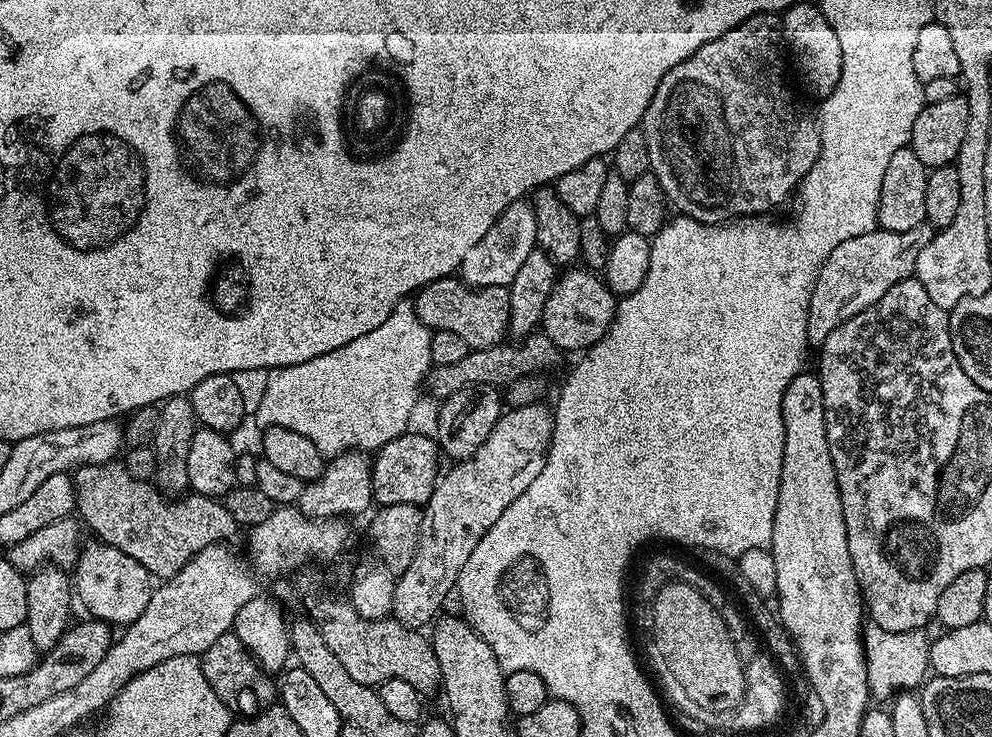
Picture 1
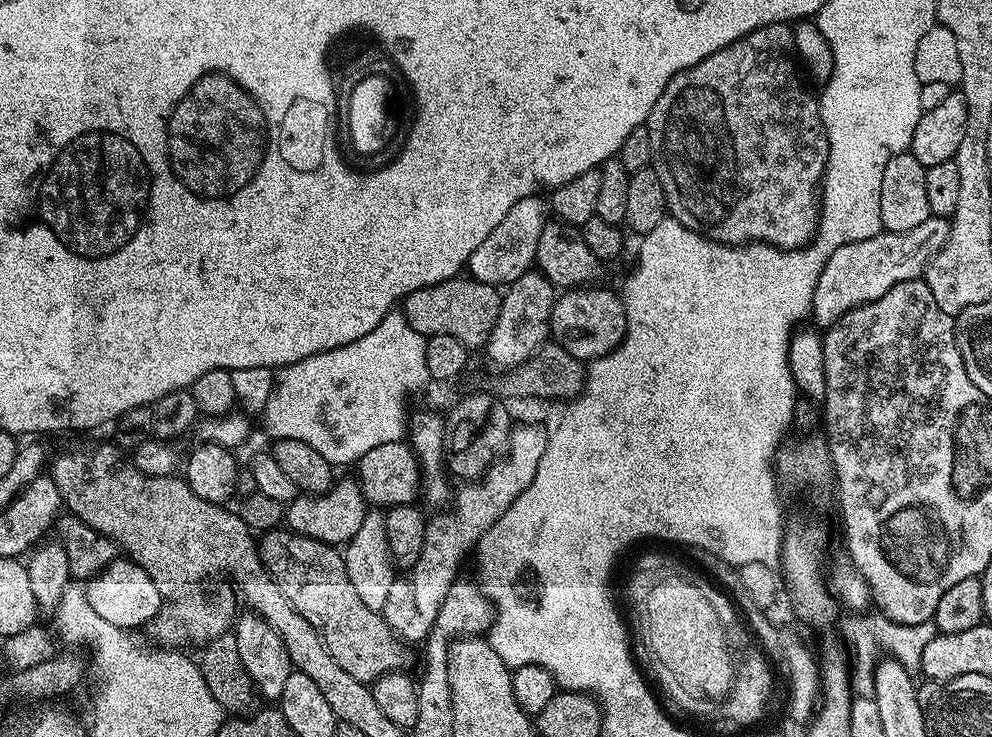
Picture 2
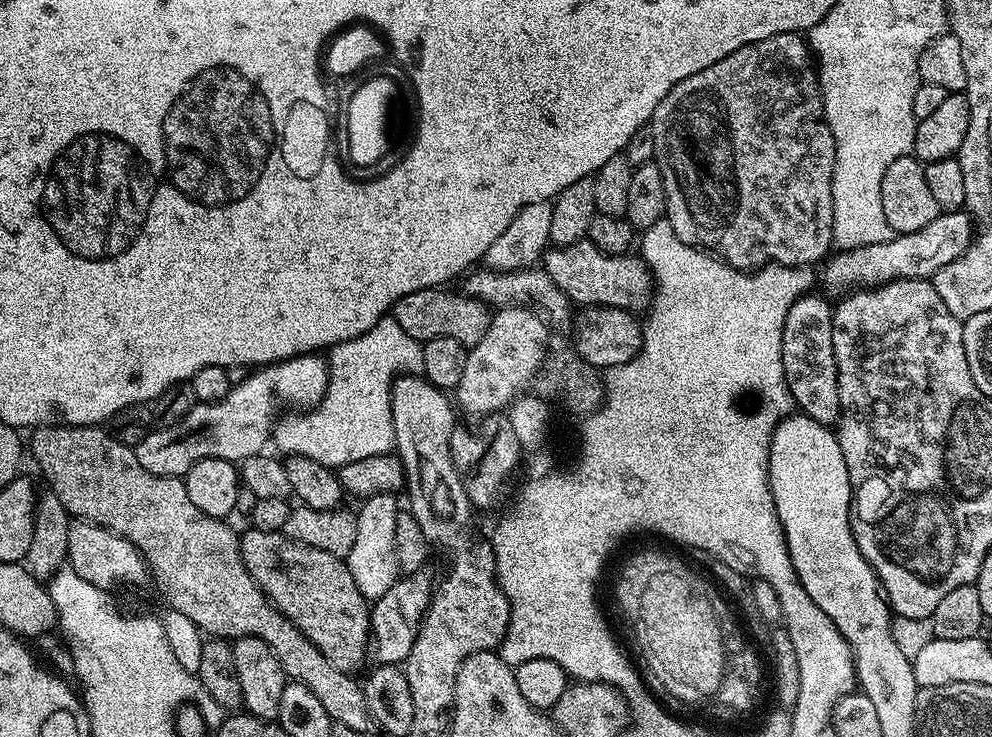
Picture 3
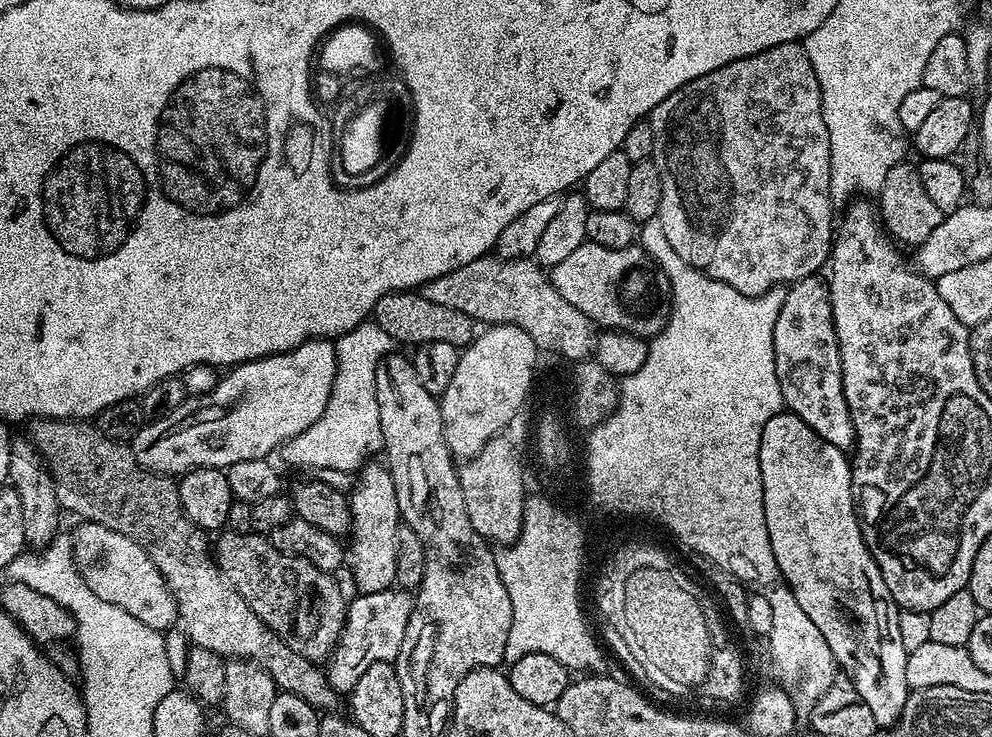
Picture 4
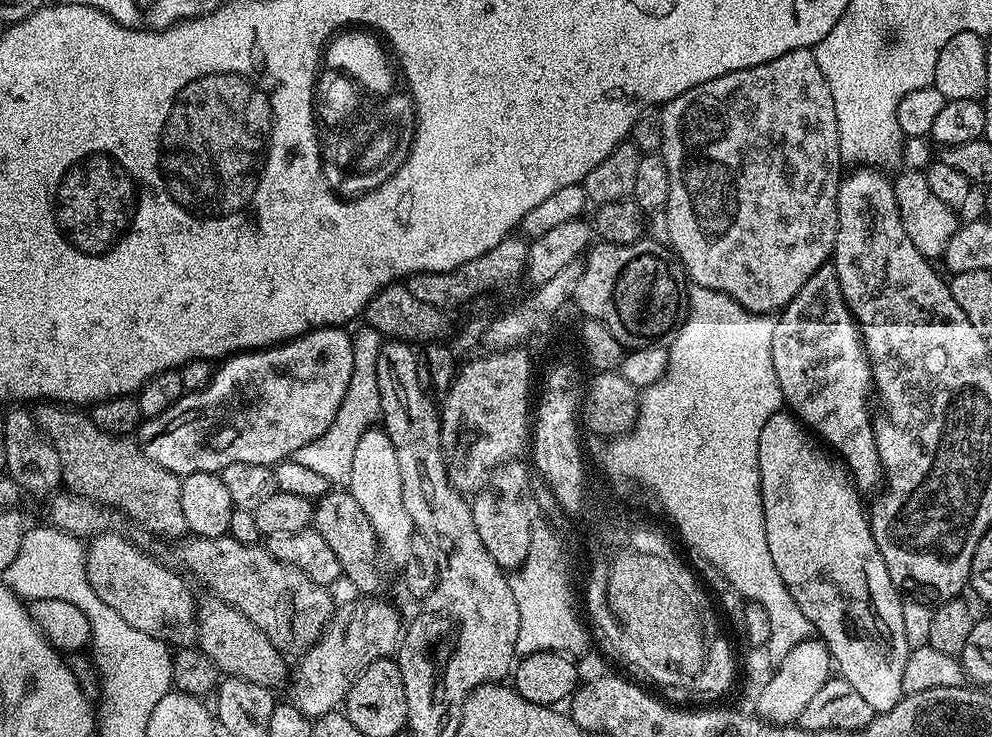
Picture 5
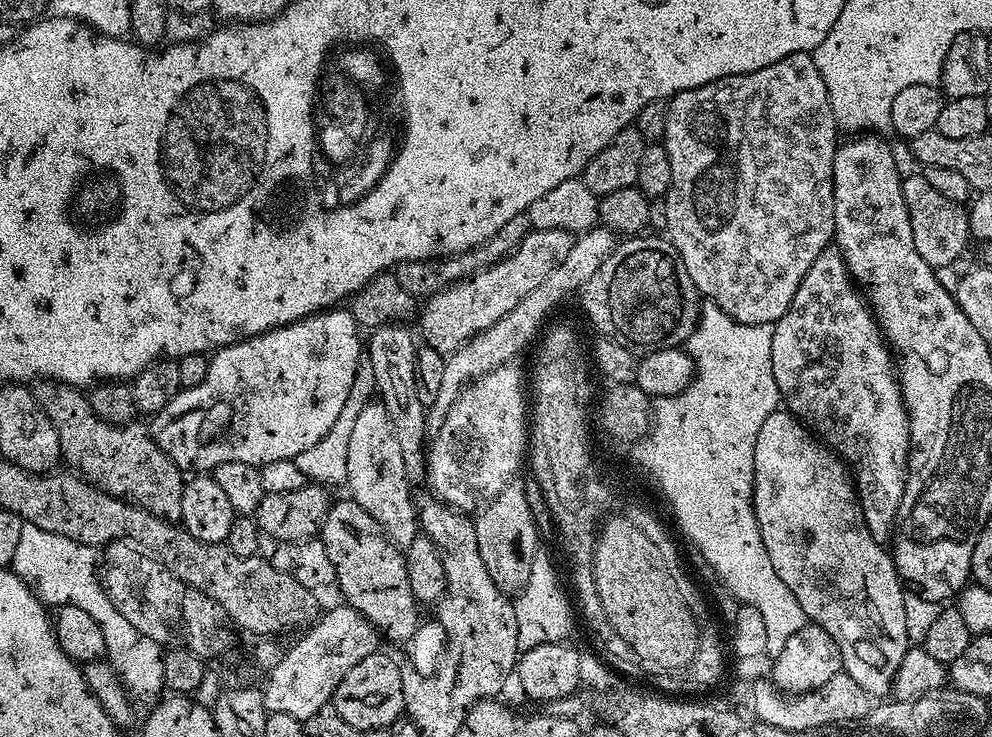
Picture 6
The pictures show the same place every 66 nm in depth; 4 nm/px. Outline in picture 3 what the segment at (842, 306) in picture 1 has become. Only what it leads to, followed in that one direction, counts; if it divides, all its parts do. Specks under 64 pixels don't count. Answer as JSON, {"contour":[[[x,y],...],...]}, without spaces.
{"contour":[[[961,210],[936,216],[934,222],[922,226],[922,230],[899,233],[890,242],[861,244],[859,248],[837,251],[837,256],[833,255],[823,265],[823,291],[833,292],[833,297],[839,298],[853,290],[874,288],[877,284],[889,284],[892,280],[931,278],[938,270],[942,270],[942,266],[954,262],[954,258],[968,249],[973,235],[974,221],[967,212]]]}

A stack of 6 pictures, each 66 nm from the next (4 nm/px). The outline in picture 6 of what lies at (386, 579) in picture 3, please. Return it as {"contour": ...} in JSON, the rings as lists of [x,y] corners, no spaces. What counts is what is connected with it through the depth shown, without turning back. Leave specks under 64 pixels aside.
{"contour":[[[370,402],[362,406],[362,414],[358,414],[354,430],[350,430],[346,478],[347,495],[384,527],[388,539],[397,548],[411,548],[418,535],[418,504],[412,501],[413,485],[408,479],[406,462],[402,462],[402,449],[394,434],[394,422],[390,422],[390,414],[382,403]]]}

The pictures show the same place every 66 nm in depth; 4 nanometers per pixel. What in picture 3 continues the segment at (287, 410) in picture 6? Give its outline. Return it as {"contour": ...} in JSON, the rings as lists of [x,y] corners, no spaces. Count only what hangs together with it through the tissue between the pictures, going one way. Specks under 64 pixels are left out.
{"contour":[[[309,354],[279,360],[276,364],[257,367],[244,381],[232,388],[218,402],[197,402],[186,415],[173,424],[157,427],[134,446],[142,470],[159,476],[185,476],[202,458],[222,458],[239,462],[261,455],[269,443],[278,419],[276,408],[289,404],[292,410],[315,408],[326,394],[328,361],[323,355]]]}

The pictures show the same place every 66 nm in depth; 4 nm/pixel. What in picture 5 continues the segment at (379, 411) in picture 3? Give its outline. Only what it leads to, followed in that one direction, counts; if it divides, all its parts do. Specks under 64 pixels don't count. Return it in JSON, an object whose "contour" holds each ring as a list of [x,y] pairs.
{"contour":[[[364,326],[360,333],[352,336],[352,350],[354,352],[354,372],[350,374],[350,386],[346,390],[346,398],[342,398],[342,406],[338,406],[338,414],[334,414],[334,422],[314,442],[302,446],[294,457],[294,463],[324,480],[330,480],[331,485],[347,485],[350,478],[350,465],[354,463],[354,450],[358,446],[358,438],[366,434],[368,428],[373,427],[380,420],[380,395],[378,394],[378,378],[376,367],[378,366],[378,350],[382,343],[382,336],[375,329]]]}

